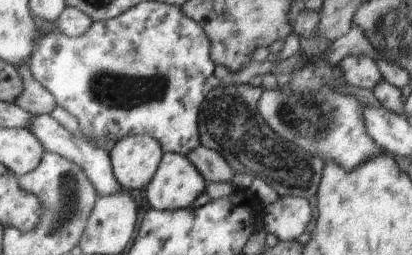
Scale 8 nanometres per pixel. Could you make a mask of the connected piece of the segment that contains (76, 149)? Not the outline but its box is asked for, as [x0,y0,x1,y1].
[29,115,123,196]

